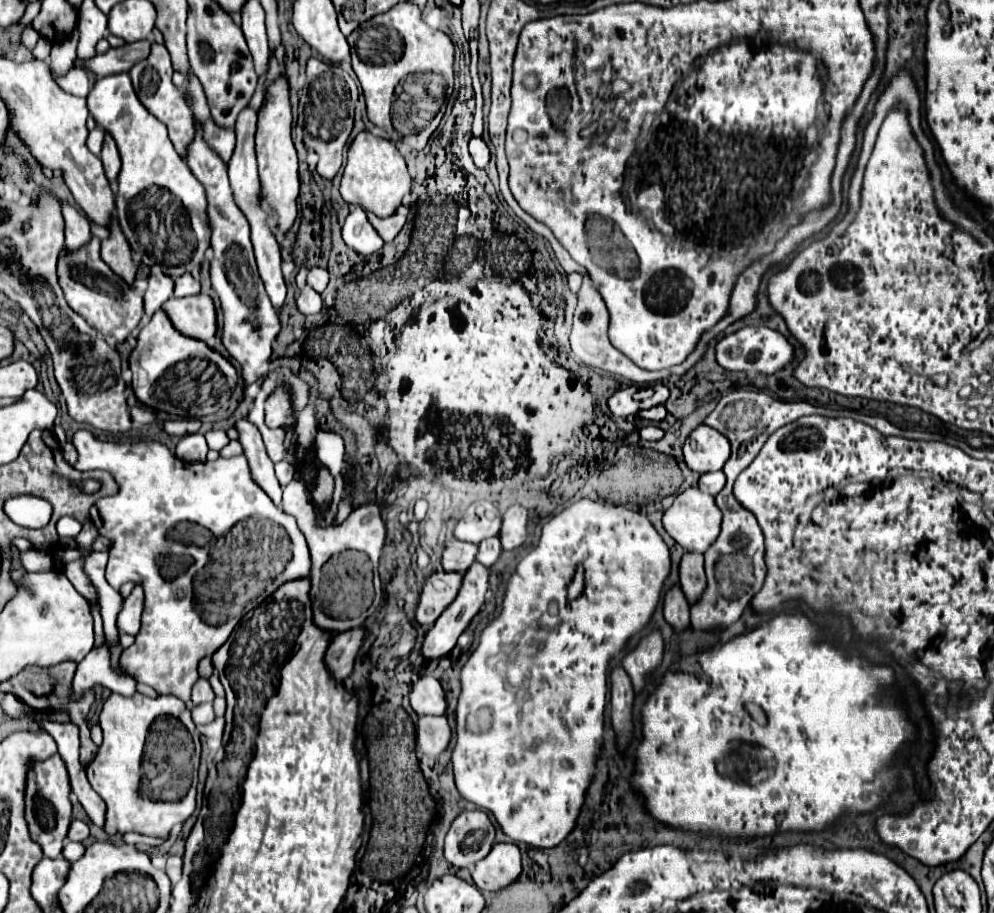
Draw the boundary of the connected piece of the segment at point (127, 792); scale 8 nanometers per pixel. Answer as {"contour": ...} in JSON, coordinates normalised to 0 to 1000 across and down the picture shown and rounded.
{"contour":[[[113,760],[107,769],[105,775],[101,780],[101,795],[105,800],[105,815],[101,817],[97,830],[93,832],[93,837],[89,839],[89,843],[93,841],[95,852],[91,852],[89,846],[89,854],[93,859],[93,863],[105,874],[107,878],[107,905],[105,909],[109,913],[127,913],[127,911],[139,911],[139,913],[147,913],[147,916],[169,916],[173,905],[177,900],[185,900],[189,894],[193,894],[195,885],[197,885],[197,865],[187,865],[187,872],[179,878],[155,878],[155,876],[145,876],[141,872],[141,835],[143,835],[143,821],[145,821],[145,813],[151,800],[151,793],[161,786],[161,784],[173,784],[181,791],[185,791],[185,795],[191,800],[191,804],[197,806],[195,802],[195,793],[191,786],[191,778],[187,775],[187,771],[175,762],[160,761],[158,765],[147,765],[143,760],[135,760],[131,765],[121,762],[121,760]]]}

